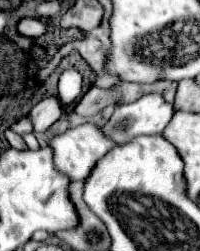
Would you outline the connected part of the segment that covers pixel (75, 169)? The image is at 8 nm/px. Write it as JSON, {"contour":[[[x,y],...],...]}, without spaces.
{"contour":[[[83,124],[83,126],[77,126],[77,128],[71,128],[71,130],[63,132],[63,136],[51,138],[49,146],[53,150],[55,168],[59,172],[67,174],[71,182],[84,181],[85,184],[87,176],[89,176],[93,166],[95,166],[95,162],[105,156],[105,134],[103,134],[103,130],[99,126]]]}

